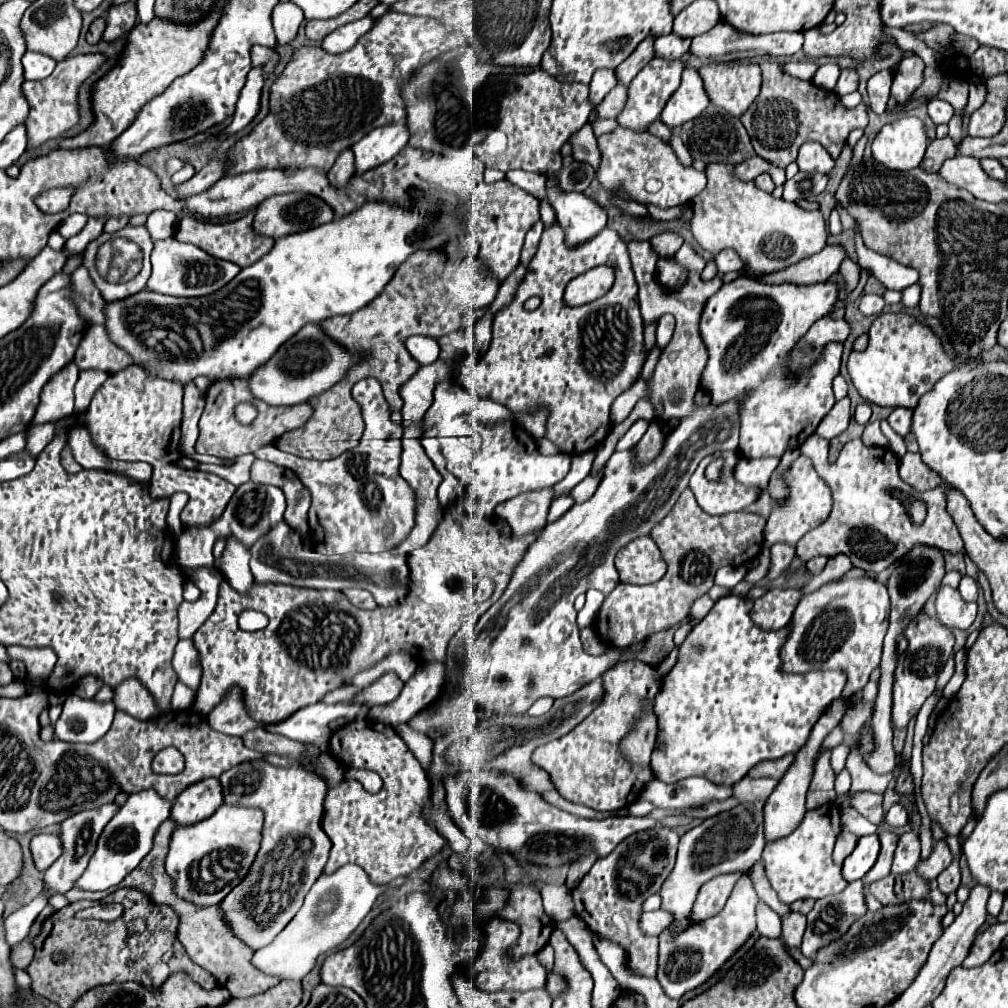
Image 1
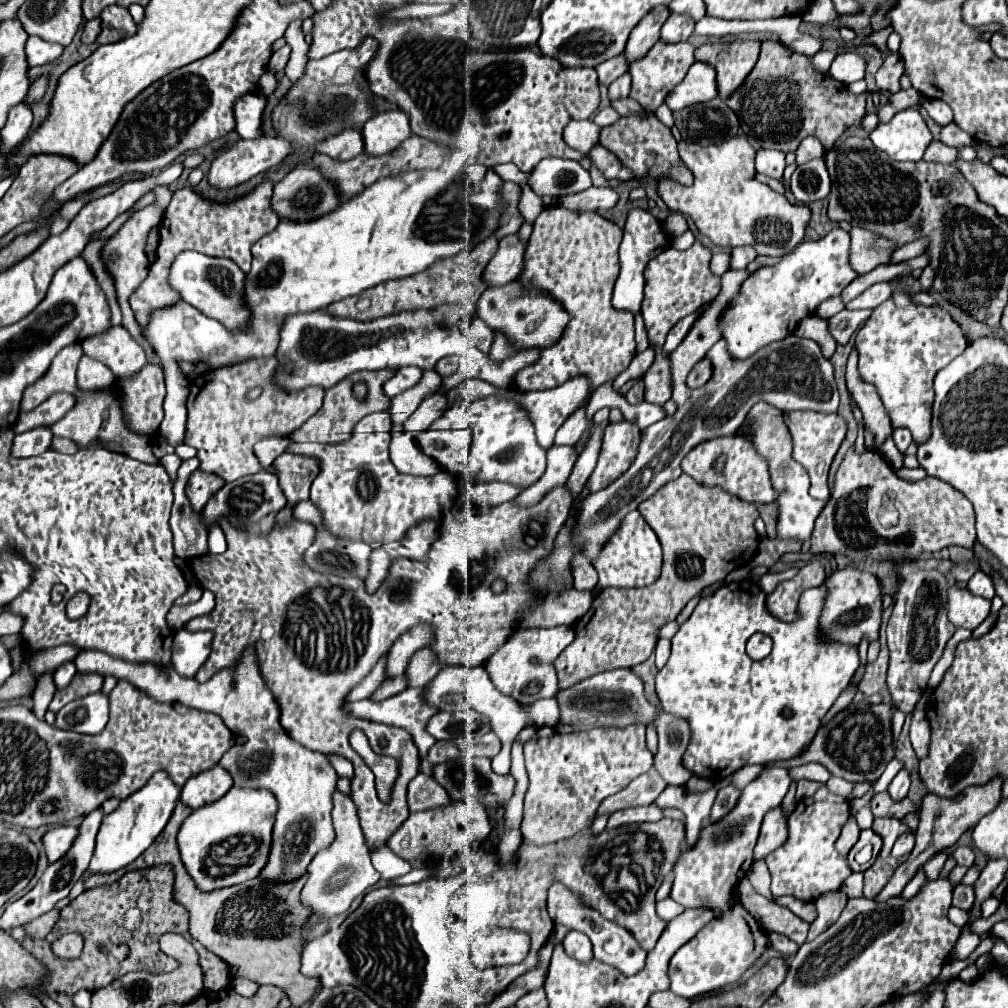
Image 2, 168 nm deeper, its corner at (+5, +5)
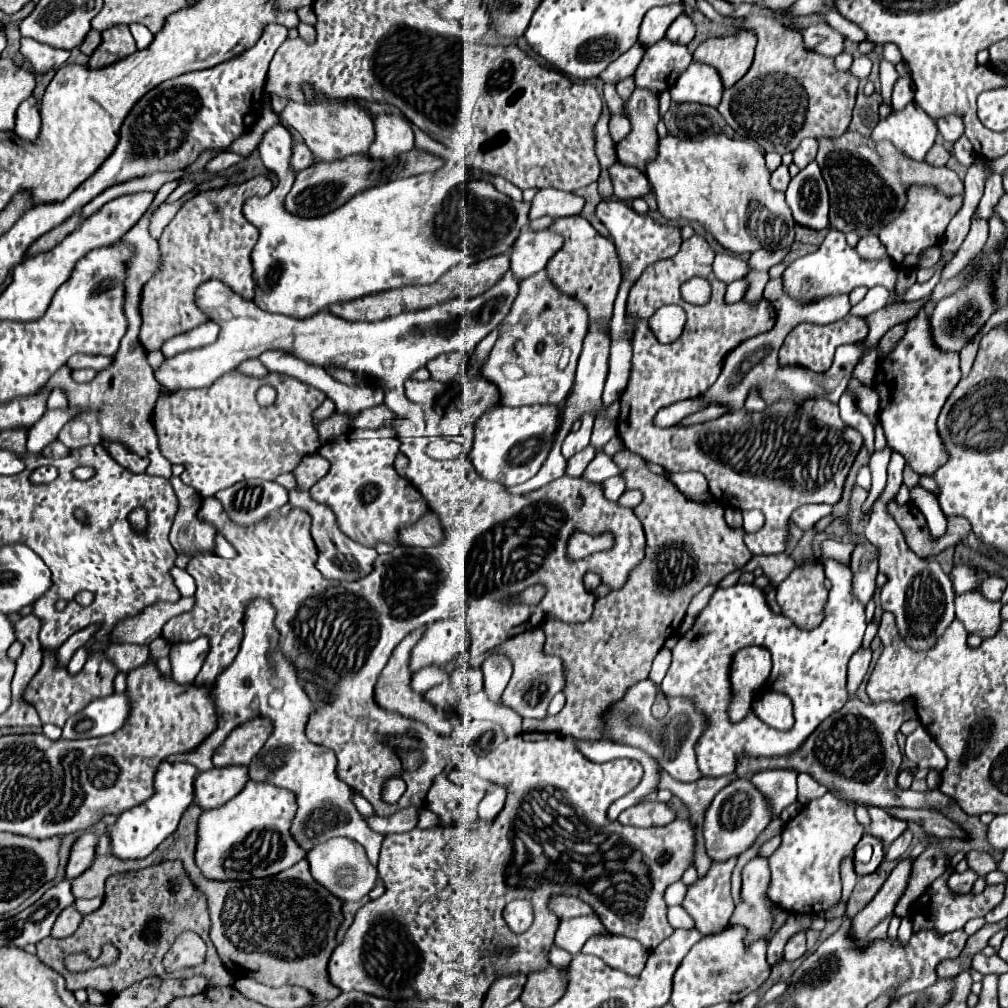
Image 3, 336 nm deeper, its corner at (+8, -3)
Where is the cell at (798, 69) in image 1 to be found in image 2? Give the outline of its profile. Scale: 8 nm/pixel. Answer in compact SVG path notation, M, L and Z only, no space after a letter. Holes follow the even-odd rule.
M819 50L815 56L811 56L813 60L813 68L817 68L819 72L827 72L831 66L831 60L837 56L837 52L829 52L829 50Z

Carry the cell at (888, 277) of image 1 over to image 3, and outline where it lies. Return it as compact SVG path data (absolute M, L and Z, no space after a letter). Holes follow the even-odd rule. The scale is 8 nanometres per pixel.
M938 270L936 274L927 282L925 283L915 283L911 287L907 289L907 291L902 295L901 299L903 301L914 301L919 300L920 298L923 298L924 296L929 295L932 290L935 288L935 286L940 281L942 270Z

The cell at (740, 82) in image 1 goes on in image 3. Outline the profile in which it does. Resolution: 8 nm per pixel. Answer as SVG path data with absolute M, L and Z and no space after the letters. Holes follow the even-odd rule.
M740 30L724 38L708 38L696 48L694 60L718 68L724 88L730 88L748 72L754 48L756 34L752 30Z

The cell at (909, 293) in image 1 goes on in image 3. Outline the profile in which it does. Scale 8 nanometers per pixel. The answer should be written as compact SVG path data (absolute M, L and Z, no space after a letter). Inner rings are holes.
M982 218L972 220L972 226L970 226L970 232L968 232L966 240L958 248L954 260L944 266L941 273L941 280L951 279L960 270L964 270L982 252L982 246L984 246L986 240L988 240L988 222L982 220Z

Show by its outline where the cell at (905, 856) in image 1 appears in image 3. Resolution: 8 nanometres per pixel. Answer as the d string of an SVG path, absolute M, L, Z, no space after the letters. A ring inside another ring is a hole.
M910 830L902 832L902 836L898 836L898 838L892 842L892 846L888 848L886 860L898 860L898 858L902 858L902 856L906 854L910 842L912 842L912 832L910 832Z

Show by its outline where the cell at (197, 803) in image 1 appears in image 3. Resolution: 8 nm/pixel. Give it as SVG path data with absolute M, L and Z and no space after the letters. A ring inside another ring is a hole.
M248 766L210 768L196 776L196 804L204 810L218 808L232 800L248 782Z

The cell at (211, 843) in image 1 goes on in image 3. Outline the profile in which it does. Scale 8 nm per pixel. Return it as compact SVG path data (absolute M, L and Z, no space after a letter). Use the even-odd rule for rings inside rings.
M248 780L244 790L220 808L204 810L198 822L196 864L212 880L248 880L274 876L306 856L294 840L290 826L294 820L296 796L266 782Z

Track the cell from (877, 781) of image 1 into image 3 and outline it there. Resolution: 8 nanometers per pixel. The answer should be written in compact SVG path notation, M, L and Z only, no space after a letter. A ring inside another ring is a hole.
M870 806L868 812L870 812L870 818L872 818L872 824L870 824L868 832L882 838L884 846L890 846L892 840L896 840L906 830L906 822L900 820L900 818L890 816L884 808Z

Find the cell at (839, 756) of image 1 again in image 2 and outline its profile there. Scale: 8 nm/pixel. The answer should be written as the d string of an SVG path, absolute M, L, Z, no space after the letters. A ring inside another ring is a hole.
M811 762L811 764L805 764L805 766L797 766L797 768L789 768L789 774L791 774L791 778L795 778L795 780L811 778L811 780L827 782L827 780L831 778L829 770L827 770L823 764L817 764L817 762Z

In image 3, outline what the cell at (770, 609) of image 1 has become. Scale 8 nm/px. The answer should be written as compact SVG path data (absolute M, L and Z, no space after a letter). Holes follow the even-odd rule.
M806 558L800 566L792 570L792 574L778 586L778 604L782 604L782 614L792 618L800 628L816 628L822 624L822 608L826 606L828 590L824 586L824 566L816 558Z

